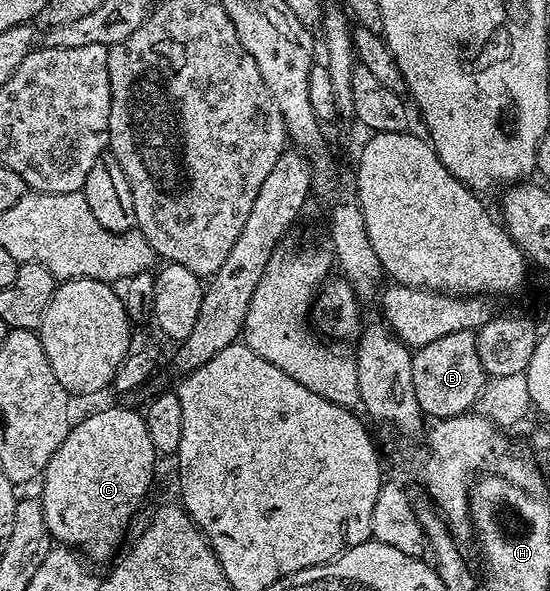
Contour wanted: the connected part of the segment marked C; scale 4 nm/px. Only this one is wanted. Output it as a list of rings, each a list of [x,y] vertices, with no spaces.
[[[105,407],[102,411],[87,416],[81,424],[78,422],[50,458],[39,483],[41,508],[50,536],[58,544],[74,548],[90,560],[112,560],[118,554],[117,546],[125,539],[125,530],[128,529],[133,514],[140,509],[141,502],[153,483],[153,466],[157,462],[159,456],[151,445],[151,433],[147,433],[145,416],[140,410]]]

